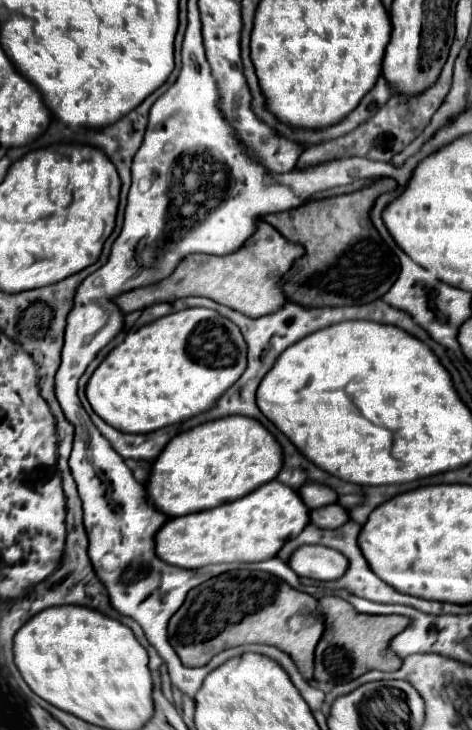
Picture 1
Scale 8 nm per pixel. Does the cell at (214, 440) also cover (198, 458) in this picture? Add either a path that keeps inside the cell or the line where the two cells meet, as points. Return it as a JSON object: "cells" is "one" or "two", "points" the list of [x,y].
{"cells":"one","points":[[205,449]]}

